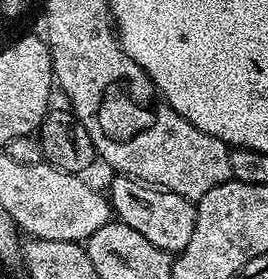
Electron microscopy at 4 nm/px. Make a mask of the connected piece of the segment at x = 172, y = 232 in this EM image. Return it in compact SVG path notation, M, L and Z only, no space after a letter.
M114 174L109 183L107 198L111 211L120 222L131 225L142 237L147 237L151 245L170 253L179 253L191 241L191 233L195 233L196 206L184 199L179 193L171 193L162 187L152 187L150 183L141 183L138 179L130 179L127 175Z

